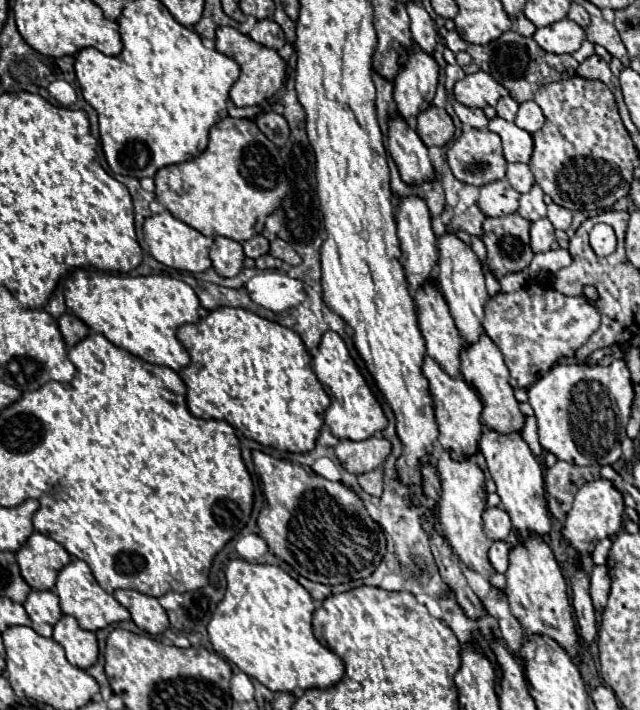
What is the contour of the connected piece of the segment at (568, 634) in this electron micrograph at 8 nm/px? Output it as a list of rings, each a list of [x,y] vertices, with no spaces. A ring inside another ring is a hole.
[[[529,533],[525,539],[517,539],[509,551],[509,569],[507,577],[507,601],[513,615],[521,621],[527,635],[549,635],[553,637],[579,665],[579,643],[577,631],[571,615],[571,605],[567,597],[567,583],[561,575],[561,569],[553,557],[551,547],[539,537]]]

